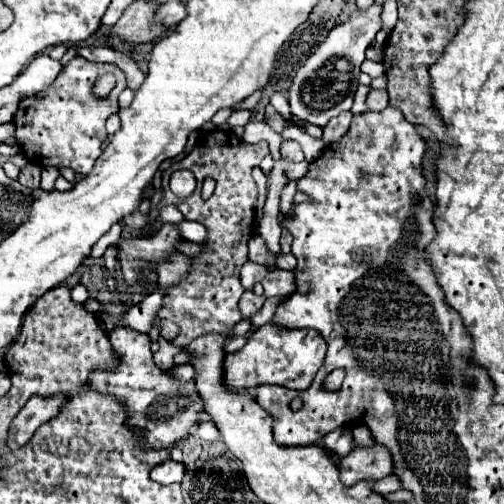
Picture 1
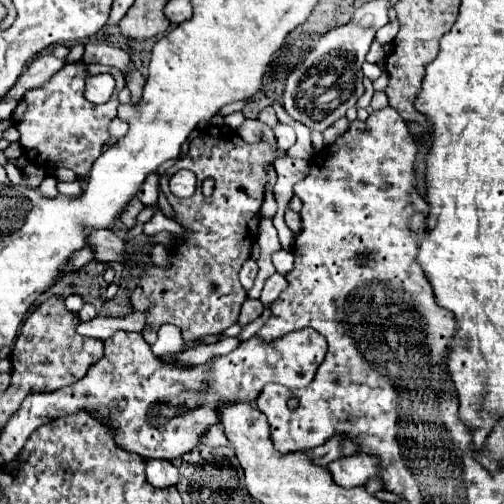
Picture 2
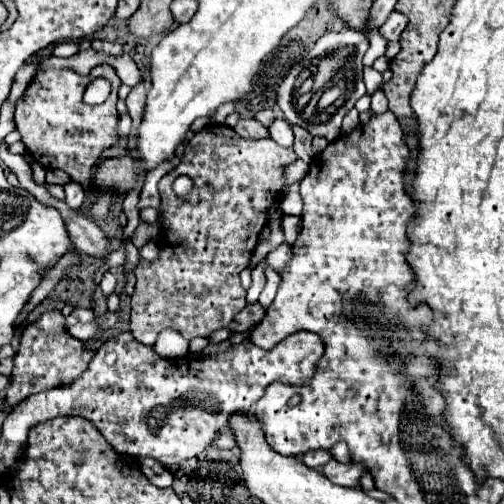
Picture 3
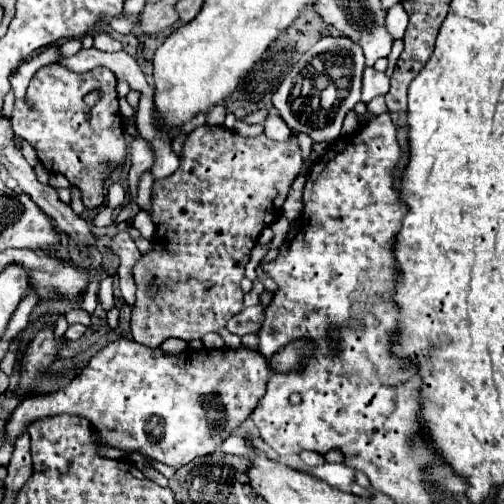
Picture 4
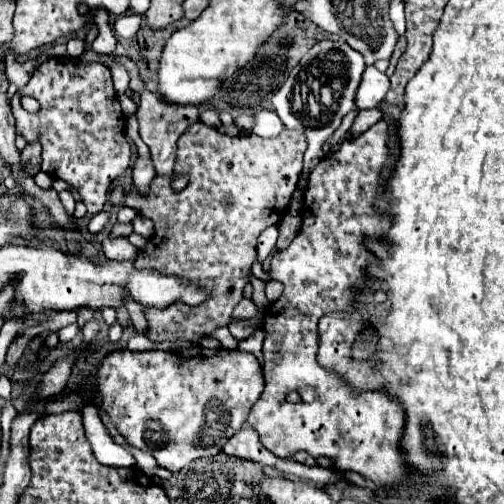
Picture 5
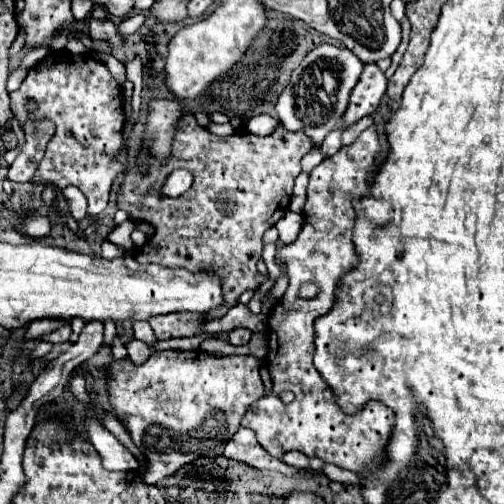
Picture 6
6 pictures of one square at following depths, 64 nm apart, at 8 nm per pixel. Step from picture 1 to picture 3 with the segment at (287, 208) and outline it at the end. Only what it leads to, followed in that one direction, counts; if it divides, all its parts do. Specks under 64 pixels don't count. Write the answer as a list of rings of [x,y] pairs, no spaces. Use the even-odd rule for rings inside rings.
[[[283,215],[282,227],[284,231],[285,241],[290,245],[294,244],[301,229],[301,217],[293,215]]]

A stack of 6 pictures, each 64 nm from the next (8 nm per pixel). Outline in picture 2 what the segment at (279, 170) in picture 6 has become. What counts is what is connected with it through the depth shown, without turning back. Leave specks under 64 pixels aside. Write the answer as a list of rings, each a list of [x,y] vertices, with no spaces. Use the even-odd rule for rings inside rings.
[[[208,126],[190,142],[186,158],[162,174],[160,186],[176,212],[174,220],[192,234],[178,242],[172,268],[146,268],[138,288],[130,296],[136,310],[150,310],[148,324],[142,332],[148,344],[156,342],[156,332],[164,322],[176,324],[182,330],[184,344],[192,344],[208,334],[220,334],[238,322],[240,304],[246,298],[246,290],[238,282],[238,272],[250,258],[250,252],[238,252],[238,248],[242,248],[244,242],[256,240],[258,214],[268,184],[264,166],[272,160],[274,152],[266,142],[248,144],[234,130],[224,132],[224,126]],[[180,168],[192,170],[198,178],[198,188],[190,198],[176,198],[168,190],[170,176]],[[204,178],[216,180],[214,194],[208,200],[200,194]]]

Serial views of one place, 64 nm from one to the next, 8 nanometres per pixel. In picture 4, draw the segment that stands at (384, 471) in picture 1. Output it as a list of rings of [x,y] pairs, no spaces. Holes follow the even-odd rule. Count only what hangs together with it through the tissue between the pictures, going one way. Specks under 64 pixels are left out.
[[[326,462],[326,464],[318,466],[318,470],[320,468],[322,468],[322,474],[316,474],[316,476],[320,480],[328,482],[334,488],[350,488],[354,484],[356,470],[346,466],[346,464],[330,464],[330,462]]]

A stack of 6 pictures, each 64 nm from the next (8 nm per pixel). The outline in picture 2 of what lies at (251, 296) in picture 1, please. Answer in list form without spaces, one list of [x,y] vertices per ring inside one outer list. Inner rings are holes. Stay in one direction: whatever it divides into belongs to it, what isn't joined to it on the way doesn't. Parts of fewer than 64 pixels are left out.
[[[246,298],[244,304],[242,304],[242,310],[240,310],[240,318],[238,318],[238,322],[240,322],[242,326],[246,326],[248,322],[256,320],[256,318],[262,314],[262,310],[264,310],[264,304],[262,304],[260,300],[256,300],[256,298]]]

